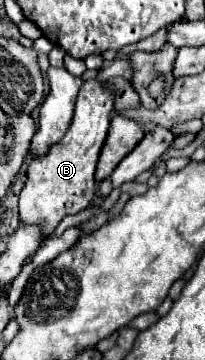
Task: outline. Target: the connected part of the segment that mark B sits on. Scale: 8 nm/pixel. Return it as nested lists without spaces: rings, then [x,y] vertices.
[[[86,80],[80,88],[76,110],[72,124],[64,138],[50,148],[44,158],[34,158],[28,166],[28,182],[20,192],[20,222],[26,226],[44,226],[44,240],[50,238],[60,224],[60,220],[68,214],[78,214],[86,210],[94,198],[96,180],[94,170],[106,140],[110,120],[114,114],[114,96],[104,90],[102,82]]]

